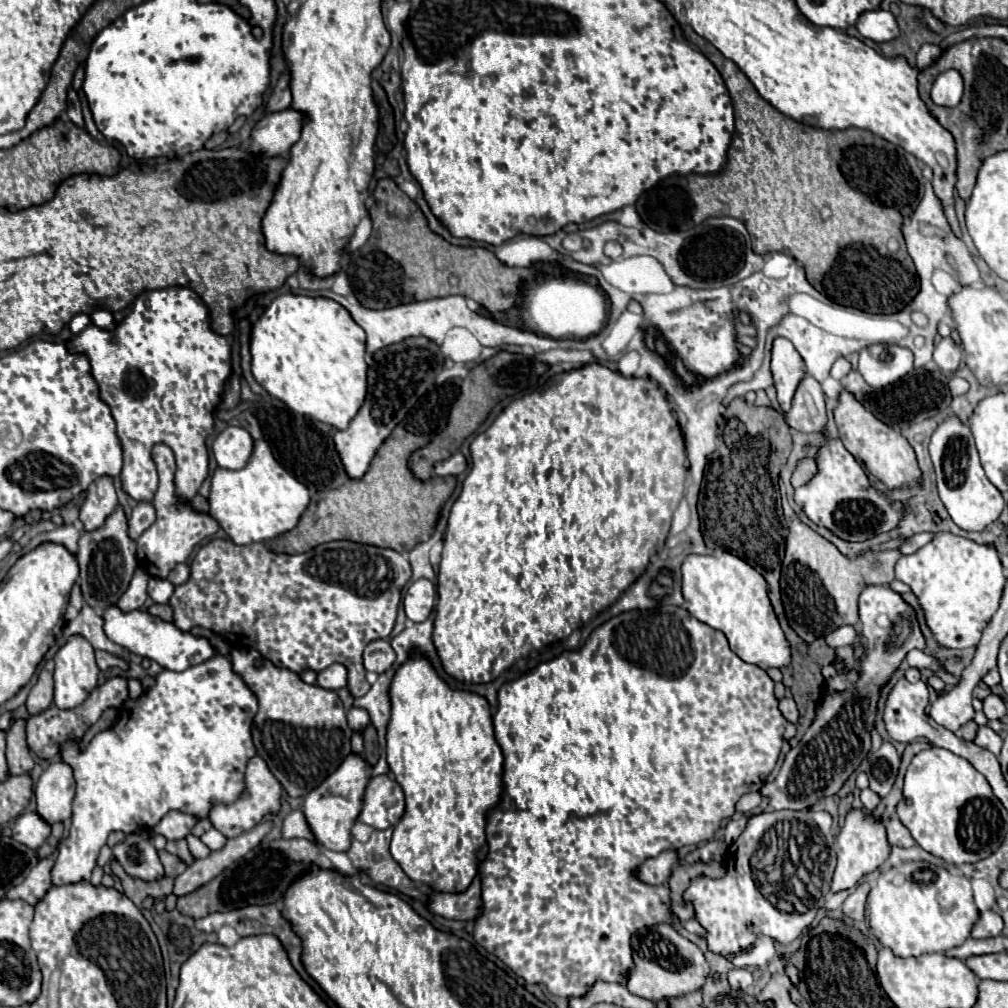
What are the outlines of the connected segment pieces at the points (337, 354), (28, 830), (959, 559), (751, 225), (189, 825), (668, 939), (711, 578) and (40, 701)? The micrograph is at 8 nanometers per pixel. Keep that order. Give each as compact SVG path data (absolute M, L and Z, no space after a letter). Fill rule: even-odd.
M293 293L275 297L253 323L249 351L255 381L291 411L345 429L365 401L365 331L331 299Z
M23 813L15 819L13 839L29 849L37 849L49 837L51 827L37 813Z
M943 531L917 553L901 557L895 565L895 579L909 585L915 593L939 647L953 651L977 647L983 629L999 607L1005 587L1003 567L991 545L979 545Z
M685 27L685 33L721 73L737 117L735 133L727 151L727 163L719 173L671 175L645 191L635 203L643 223L655 231L683 231L687 229L687 221L697 225L707 217L729 215L745 223L755 253L789 253L803 265L807 281L833 303L863 309L867 313L895 313L903 309L919 291L919 277L901 235L903 215L911 215L923 197L923 175L917 167L917 159L899 145L865 129L813 129L785 117L755 91L751 81L733 61L725 59L711 43L697 37L691 29ZM889 237L899 241L899 251L891 253L891 257L887 249Z
M169 811L161 823L157 823L151 833L161 833L165 839L169 841L177 841L177 839L185 839L191 829L195 827L197 819L193 815L187 815L187 813L179 813L179 811Z
M657 923L653 927L639 929L633 935L631 945L635 945L633 967L625 975L625 987L629 989L629 993L643 999L659 1001L697 991L705 985L705 979L711 973L703 951L689 939L681 937L669 923Z
M723 553L719 557L689 555L683 561L681 571L687 611L709 627L723 631L731 651L739 659L761 669L781 669L791 663L789 643L767 597L767 583L757 569L749 567L749 563L731 553Z
M41 669L37 683L33 685L29 697L27 697L27 711L29 715L37 715L45 711L53 703L53 673L47 669Z

